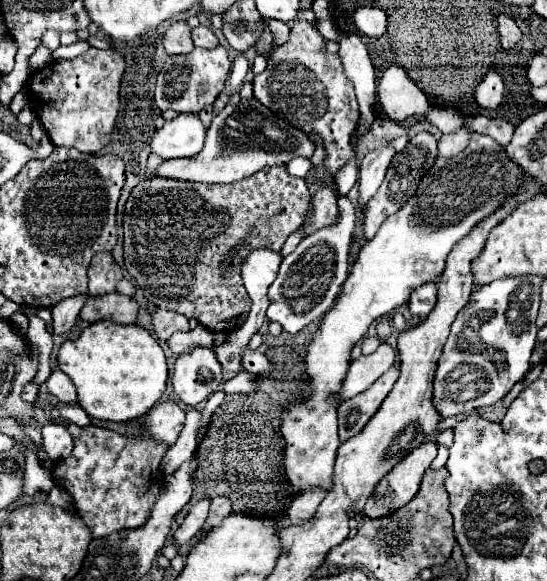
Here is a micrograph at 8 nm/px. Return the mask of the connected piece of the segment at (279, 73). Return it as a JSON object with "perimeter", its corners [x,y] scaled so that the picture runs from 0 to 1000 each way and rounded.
{"perimeter":[[[545,36],[530,67],[490,98],[486,122],[464,133],[464,167],[479,181],[556,229],[574,225],[592,239],[596,284],[570,286],[559,303],[563,317],[585,317],[594,301],[614,301],[636,277],[651,274],[640,246],[658,201],[647,150],[625,122],[622,98],[596,91],[592,74],[596,67],[567,46],[567,36]]]}

